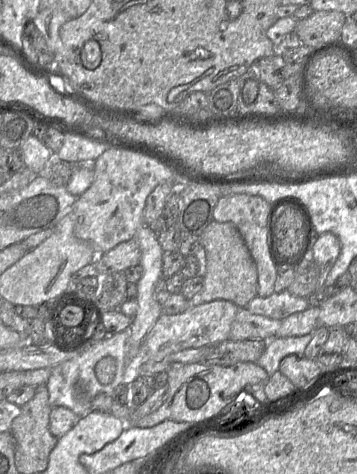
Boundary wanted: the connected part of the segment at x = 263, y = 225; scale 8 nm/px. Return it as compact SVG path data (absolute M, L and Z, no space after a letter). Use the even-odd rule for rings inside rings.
M236 193L222 195L214 207L212 220L217 222L231 222L235 225L243 238L249 253L257 268L257 296L266 298L273 294L277 278L278 267L271 251L271 238L269 234L269 214L273 202L269 203L260 196Z

